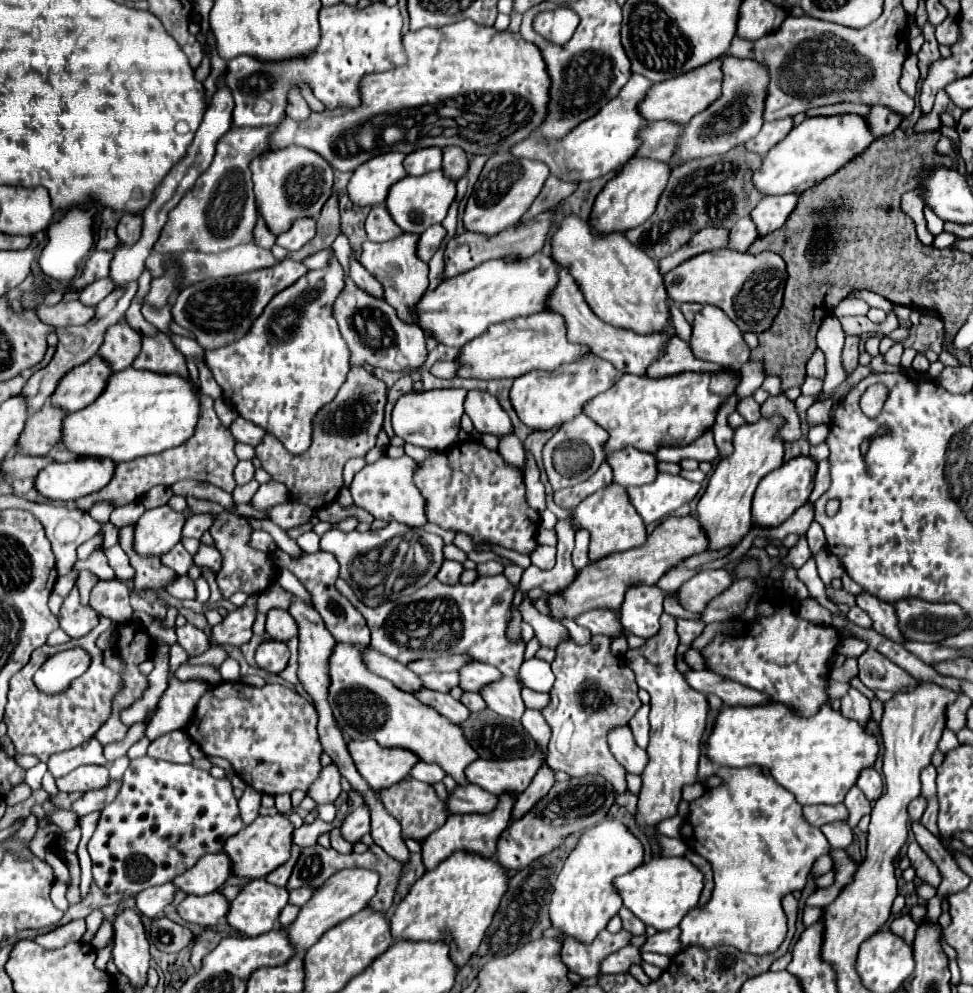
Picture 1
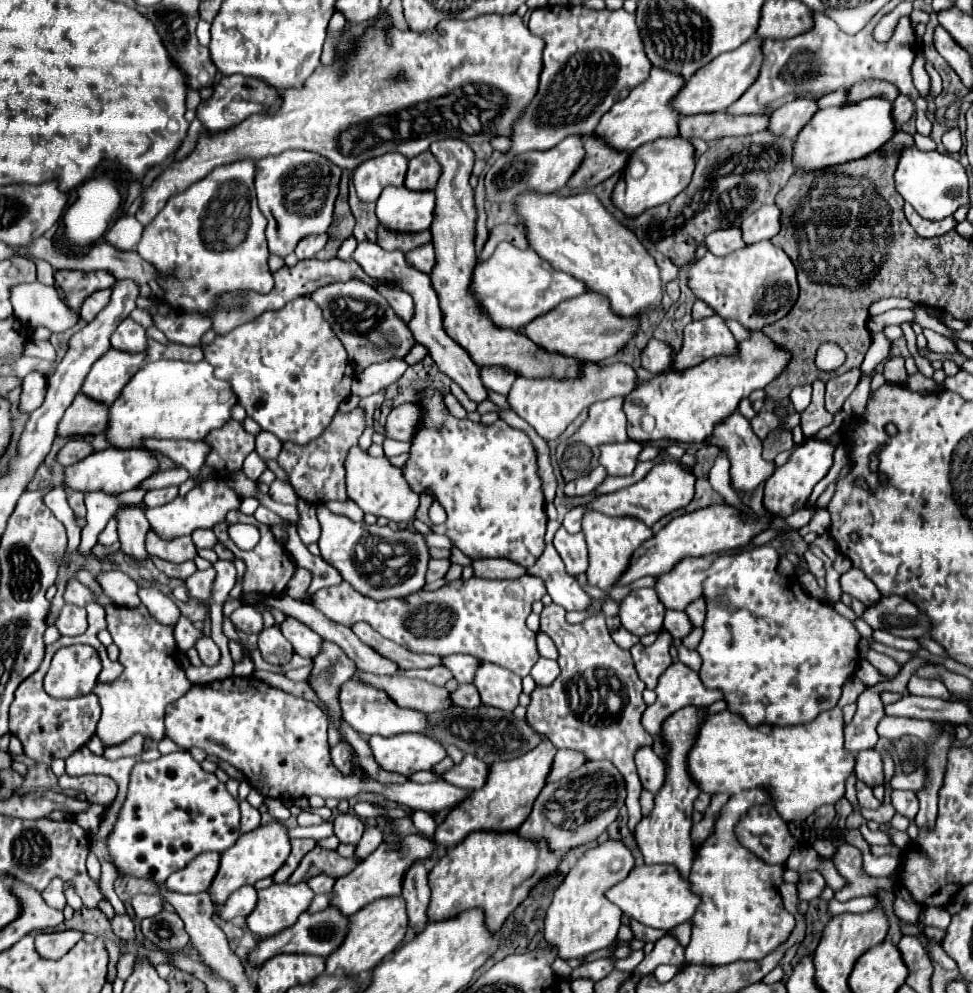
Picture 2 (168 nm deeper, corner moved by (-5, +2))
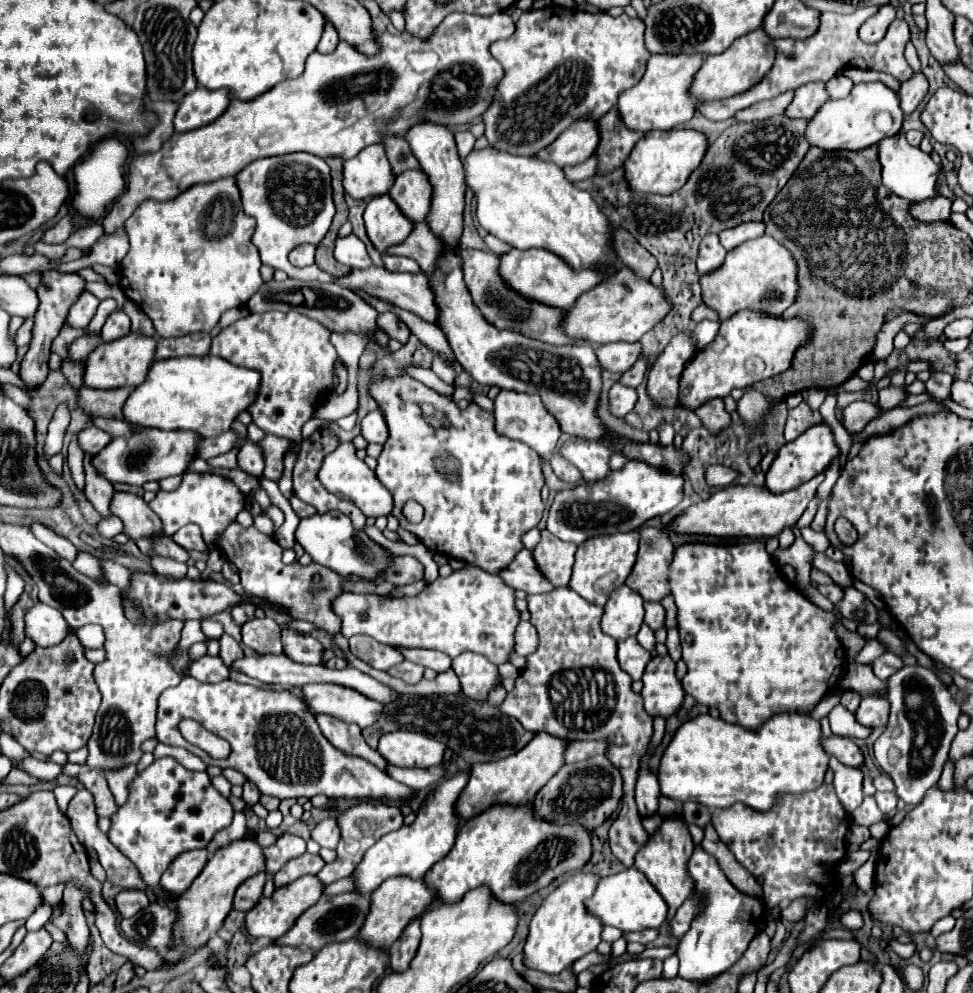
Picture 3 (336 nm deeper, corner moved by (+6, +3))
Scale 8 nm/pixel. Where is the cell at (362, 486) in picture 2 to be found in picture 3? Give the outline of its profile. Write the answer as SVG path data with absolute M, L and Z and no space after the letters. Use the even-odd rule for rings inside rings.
M342 442L334 452L330 452L324 458L318 470L318 480L328 492L336 494L338 498L352 500L362 510L364 516L378 518L378 516L388 516L392 512L392 494L384 490L384 486L376 480L374 472L364 464L364 460L356 458L356 448L352 442Z

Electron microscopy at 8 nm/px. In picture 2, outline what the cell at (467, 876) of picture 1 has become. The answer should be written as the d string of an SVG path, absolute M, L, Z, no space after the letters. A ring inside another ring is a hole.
M475 831L465 837L459 845L447 849L447 853L429 871L431 901L427 907L427 917L431 923L455 917L461 911L481 909L485 915L485 925L491 933L497 933L507 919L507 915L527 897L531 885L553 873L561 861L547 845L531 843L517 837L517 833L493 833Z

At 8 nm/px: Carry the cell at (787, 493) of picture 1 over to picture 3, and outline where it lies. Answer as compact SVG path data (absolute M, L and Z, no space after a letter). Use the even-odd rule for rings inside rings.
M824 422L816 424L816 426L808 428L808 432L804 432L796 440L786 442L778 450L778 454L776 454L770 470L766 474L766 486L768 486L770 492L776 492L776 494L792 490L792 488L798 488L800 484L804 484L806 480L814 478L816 474L822 474L832 464L832 460L838 454L840 454L840 448L838 448L838 444L834 440L832 428L828 424L824 424Z

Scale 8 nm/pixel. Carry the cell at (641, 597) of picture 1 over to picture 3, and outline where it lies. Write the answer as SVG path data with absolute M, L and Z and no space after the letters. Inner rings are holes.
M622 586L610 594L604 606L602 630L614 640L626 640L638 634L642 618L644 600L640 600L640 596L636 596L636 592L632 592L628 586Z

